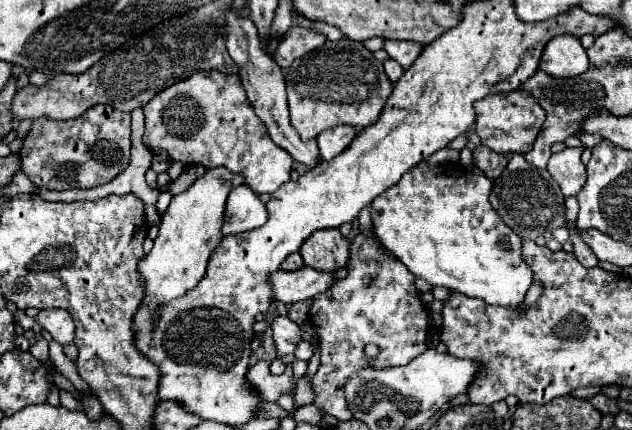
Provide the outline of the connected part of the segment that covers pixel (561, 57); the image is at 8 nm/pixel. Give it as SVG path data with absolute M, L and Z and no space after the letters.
M572 35L552 37L540 59L540 69L554 77L576 77L588 67L590 61L586 49L582 47L580 39Z

